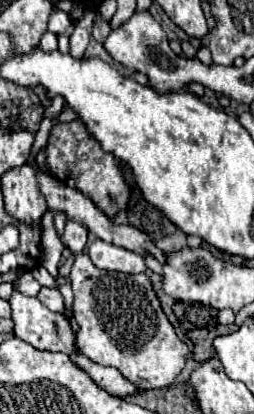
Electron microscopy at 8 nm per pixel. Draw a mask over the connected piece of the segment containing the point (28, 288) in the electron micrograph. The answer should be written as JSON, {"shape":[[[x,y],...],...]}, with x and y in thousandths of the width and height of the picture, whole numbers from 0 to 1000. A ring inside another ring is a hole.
{"shape":[[[94,657],[94,662],[71,667],[63,676],[87,676],[87,710],[102,710],[102,715],[142,715],[165,696],[118,657]]]}

